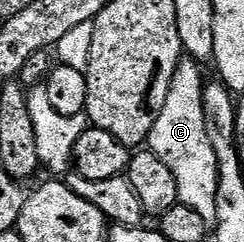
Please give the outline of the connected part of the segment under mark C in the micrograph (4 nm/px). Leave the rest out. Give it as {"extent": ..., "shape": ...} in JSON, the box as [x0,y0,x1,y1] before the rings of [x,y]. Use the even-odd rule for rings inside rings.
{"extent":[148,57,219,224],"shape":[[[182,57],[181,62],[177,65],[175,76],[171,80],[171,92],[167,92],[167,104],[163,104],[163,112],[159,112],[159,120],[155,120],[155,128],[151,128],[149,133],[148,149],[155,152],[155,156],[159,156],[159,160],[163,160],[163,164],[167,164],[167,168],[171,168],[172,174],[175,176],[175,184],[179,184],[178,203],[187,208],[191,208],[194,212],[199,212],[199,216],[203,216],[203,220],[210,224],[216,223],[217,220],[217,189],[219,188],[219,164],[215,156],[215,148],[211,148],[211,136],[207,136],[207,120],[205,119],[205,109],[203,108],[203,92],[207,85],[207,78],[201,75],[202,67],[194,62],[192,58]]]}

